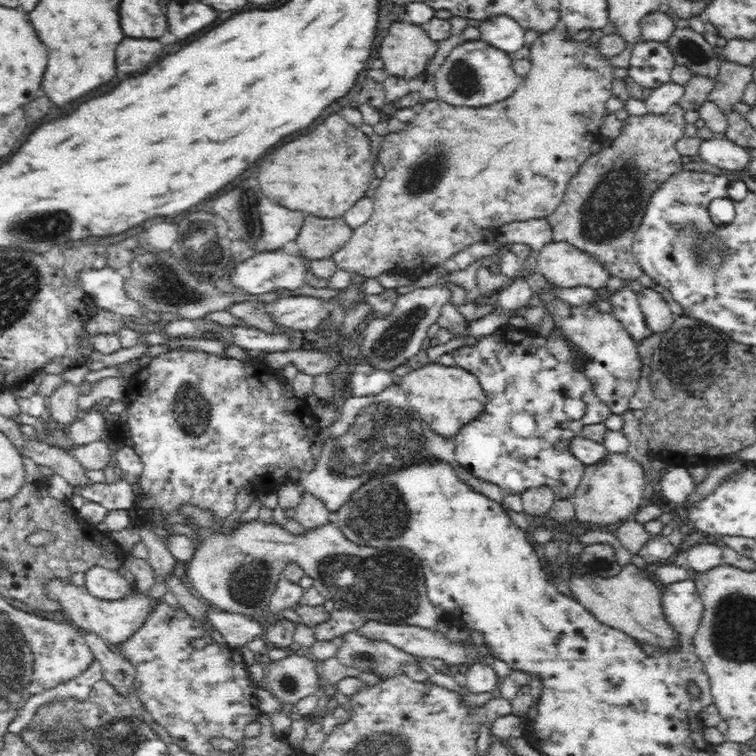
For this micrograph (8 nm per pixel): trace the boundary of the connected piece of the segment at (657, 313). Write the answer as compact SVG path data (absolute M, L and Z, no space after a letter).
M644 288L640 293L637 293L637 299L651 334L663 335L667 330L670 330L675 320L674 314L660 293L654 289Z

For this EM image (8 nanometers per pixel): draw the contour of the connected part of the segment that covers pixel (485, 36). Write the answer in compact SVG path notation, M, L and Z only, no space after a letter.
M493 14L482 20L477 29L478 40L505 53L516 52L527 45L525 28L507 14Z

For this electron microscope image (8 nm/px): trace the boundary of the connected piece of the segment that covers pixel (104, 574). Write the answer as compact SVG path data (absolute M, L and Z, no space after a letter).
M92 565L84 572L85 590L98 600L122 600L132 587L118 571L102 565Z

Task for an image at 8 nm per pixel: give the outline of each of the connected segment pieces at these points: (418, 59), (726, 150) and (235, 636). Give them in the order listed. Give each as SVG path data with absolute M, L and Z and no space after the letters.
M396 20L388 26L375 49L389 75L410 80L425 75L426 65L437 48L437 41L432 40L421 25Z
M714 136L702 142L701 160L728 172L747 172L753 157L746 148L735 144L725 136Z
M208 612L208 622L223 636L234 651L266 634L264 626L250 617L229 613Z

